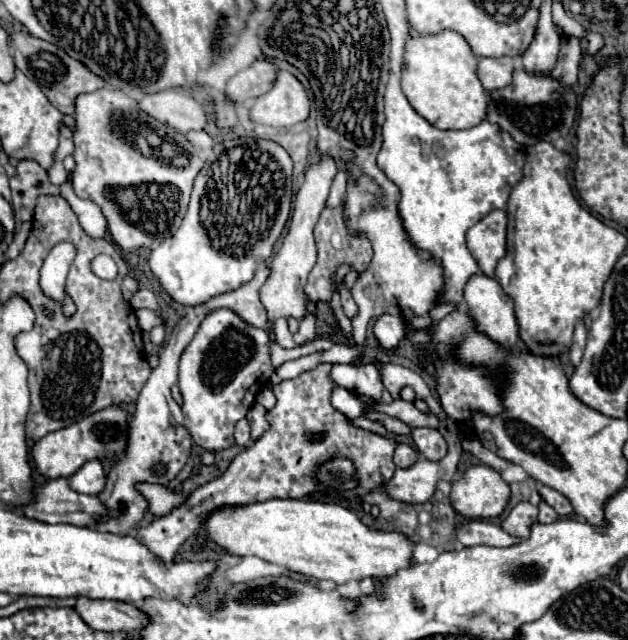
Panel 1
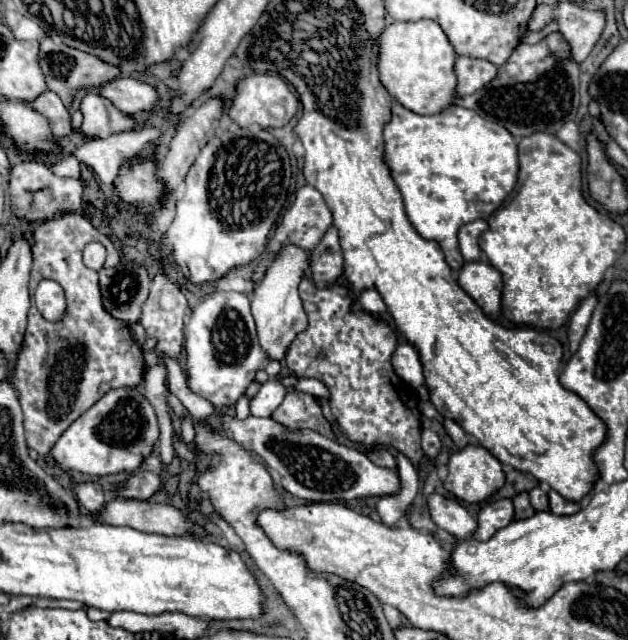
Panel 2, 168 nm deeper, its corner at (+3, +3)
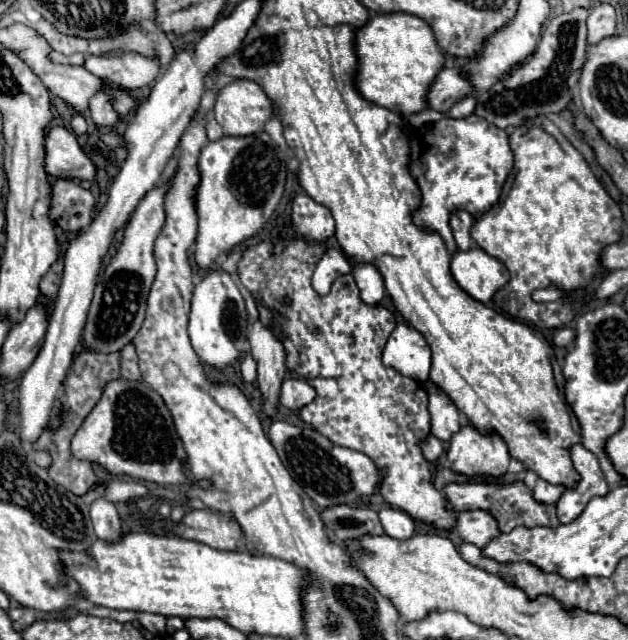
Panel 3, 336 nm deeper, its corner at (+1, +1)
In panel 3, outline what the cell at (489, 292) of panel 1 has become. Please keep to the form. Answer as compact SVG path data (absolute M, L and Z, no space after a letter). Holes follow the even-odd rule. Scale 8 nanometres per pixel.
M481 248L457 250L451 256L451 272L457 284L479 302L489 302L493 294L509 282L509 272L503 262Z

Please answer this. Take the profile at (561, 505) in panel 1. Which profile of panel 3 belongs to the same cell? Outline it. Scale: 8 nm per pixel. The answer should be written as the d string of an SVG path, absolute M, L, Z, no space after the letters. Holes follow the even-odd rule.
M583 444L571 446L571 460L579 480L575 486L567 488L557 502L557 516L561 524L569 524L579 518L591 498L605 496L611 490L599 468L599 460Z

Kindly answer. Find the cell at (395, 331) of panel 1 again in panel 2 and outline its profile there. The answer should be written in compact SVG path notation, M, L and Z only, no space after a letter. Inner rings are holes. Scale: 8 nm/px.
M365 290L365 292L359 296L359 302L361 302L363 310L369 312L369 314L373 314L373 316L383 316L383 314L387 312L385 302L381 300L379 292L375 292L375 290Z

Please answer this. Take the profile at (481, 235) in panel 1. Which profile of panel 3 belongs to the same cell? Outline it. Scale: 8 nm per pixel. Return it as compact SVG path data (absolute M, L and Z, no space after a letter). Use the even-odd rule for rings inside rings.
M459 210L453 212L449 218L449 226L453 230L455 242L459 246L459 250L469 250L471 248L471 226L473 226L473 216L467 214L467 210Z

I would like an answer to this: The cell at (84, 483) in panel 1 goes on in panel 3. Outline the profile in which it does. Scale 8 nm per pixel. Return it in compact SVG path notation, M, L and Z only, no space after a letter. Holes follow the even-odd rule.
M99 498L91 504L91 522L95 528L95 534L99 540L105 540L107 544L117 542L121 538L121 518L115 510L115 504L107 502L105 498Z

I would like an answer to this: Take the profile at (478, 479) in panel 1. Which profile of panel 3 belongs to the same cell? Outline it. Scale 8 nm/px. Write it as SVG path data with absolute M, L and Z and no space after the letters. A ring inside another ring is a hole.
M465 424L453 434L447 450L451 468L465 476L493 476L507 472L509 450L497 432L481 434L475 426Z

